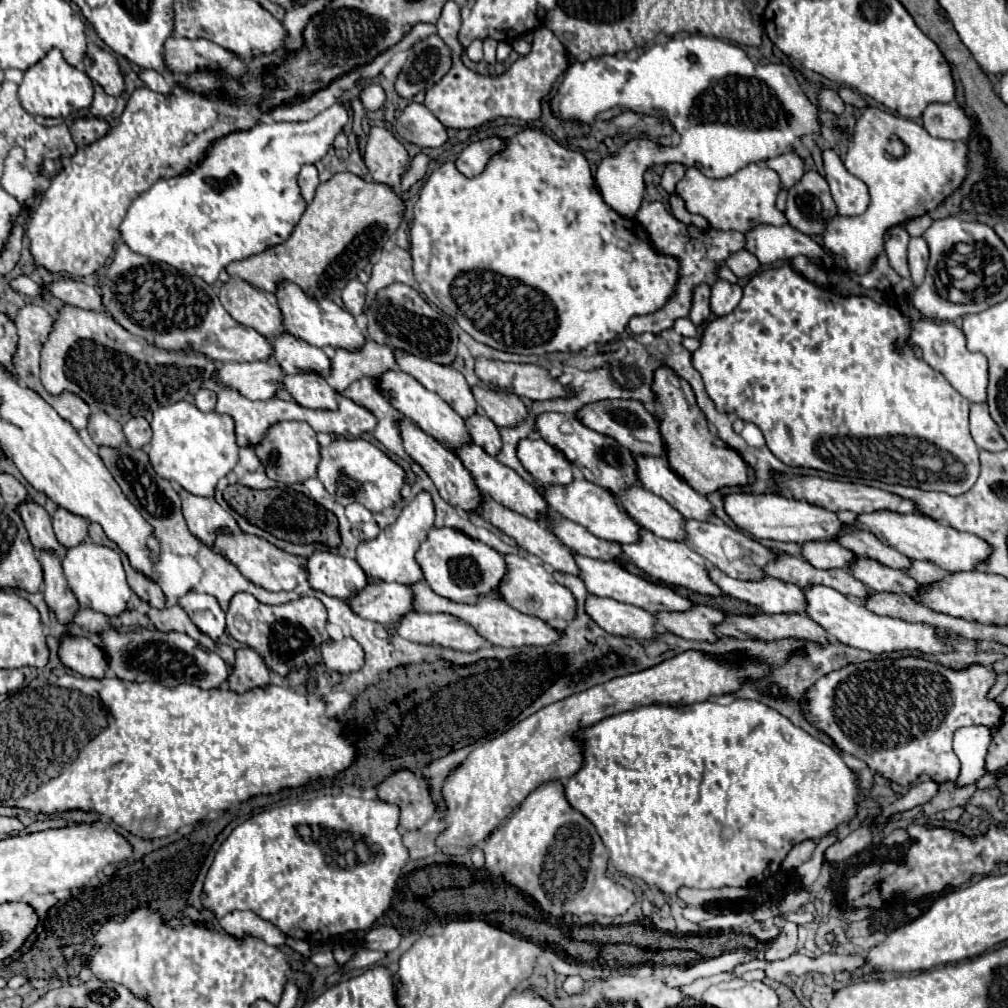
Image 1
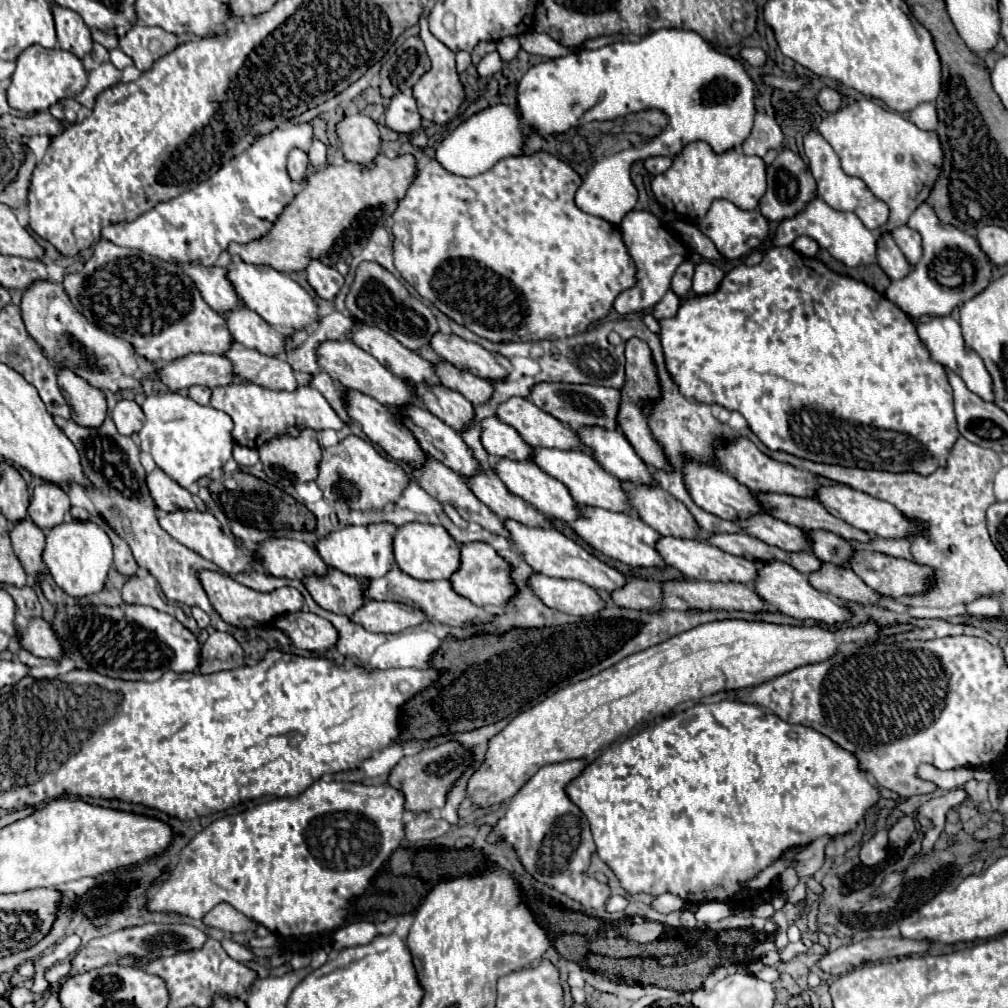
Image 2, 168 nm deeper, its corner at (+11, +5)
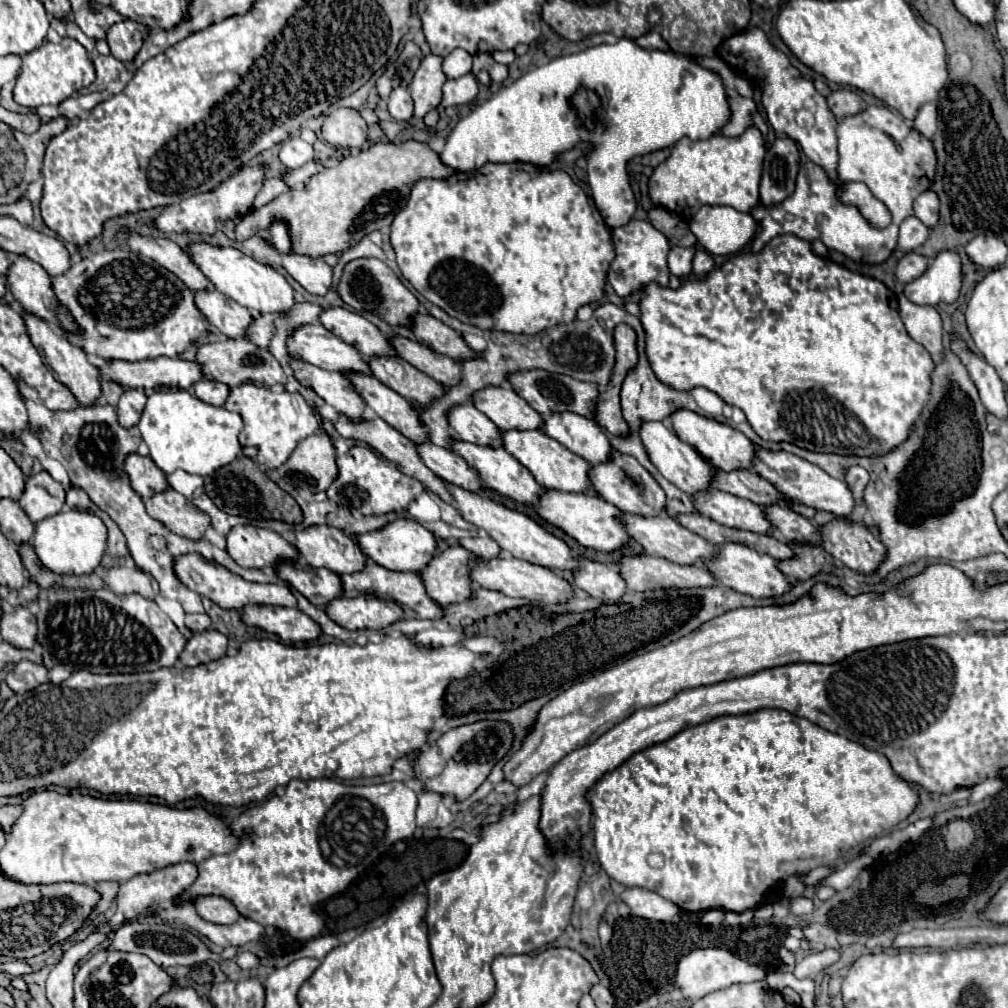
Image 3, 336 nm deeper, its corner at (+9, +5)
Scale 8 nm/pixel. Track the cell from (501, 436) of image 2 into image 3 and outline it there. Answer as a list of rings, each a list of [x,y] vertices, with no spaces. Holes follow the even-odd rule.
[[[472,403],[454,405],[446,411],[446,421],[450,429],[460,435],[462,441],[478,443],[478,445],[490,445],[490,447],[502,447],[500,431],[498,427]]]

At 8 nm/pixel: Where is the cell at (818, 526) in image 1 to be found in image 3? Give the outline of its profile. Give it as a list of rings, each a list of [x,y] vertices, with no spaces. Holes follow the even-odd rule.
[[[660,421],[642,423],[640,425],[640,439],[642,439],[642,445],[644,445],[644,449],[646,449],[648,459],[652,461],[652,465],[670,483],[674,483],[678,489],[682,489],[688,495],[694,495],[696,491],[710,489],[710,479],[712,479],[712,467],[710,467],[710,463],[694,447],[686,445],[670,429],[666,429],[664,423],[660,423]]]

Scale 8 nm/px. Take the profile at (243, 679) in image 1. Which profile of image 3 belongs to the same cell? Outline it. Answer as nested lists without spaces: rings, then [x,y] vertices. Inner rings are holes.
[[[214,629],[194,633],[192,639],[186,643],[184,651],[180,653],[180,661],[184,665],[196,667],[196,665],[220,659],[220,657],[226,655],[226,645],[228,645],[226,635],[222,635]]]

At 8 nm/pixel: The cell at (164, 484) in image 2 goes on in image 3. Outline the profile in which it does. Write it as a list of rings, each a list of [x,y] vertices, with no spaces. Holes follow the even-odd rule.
[[[132,453],[124,461],[124,469],[126,469],[128,477],[130,477],[132,489],[142,499],[148,499],[154,493],[160,493],[160,491],[168,489],[164,473],[154,465],[154,461],[150,457],[140,457],[140,455]]]

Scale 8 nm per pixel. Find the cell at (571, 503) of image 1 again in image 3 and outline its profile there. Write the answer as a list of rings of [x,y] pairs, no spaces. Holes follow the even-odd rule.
[[[450,439],[450,449],[462,457],[482,479],[484,487],[498,491],[500,495],[506,495],[518,503],[526,503],[526,505],[534,505],[538,501],[538,493],[542,491],[542,485],[536,483],[536,479],[532,477],[532,473],[522,467],[510,453],[506,453],[504,449],[496,449],[496,447],[488,447],[488,445],[474,445],[462,439]]]

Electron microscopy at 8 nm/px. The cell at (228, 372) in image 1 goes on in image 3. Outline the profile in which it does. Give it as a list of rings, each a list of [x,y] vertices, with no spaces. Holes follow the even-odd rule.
[[[158,357],[150,361],[110,361],[106,367],[100,367],[100,379],[104,381],[114,381],[122,387],[142,387],[142,389],[188,389],[192,383],[204,379],[202,369],[196,361],[182,361],[182,359],[170,359],[170,357]]]

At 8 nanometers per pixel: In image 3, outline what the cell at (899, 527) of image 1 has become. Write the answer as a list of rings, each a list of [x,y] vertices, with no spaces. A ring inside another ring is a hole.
[[[756,449],[752,469],[762,479],[770,481],[784,497],[794,499],[794,501],[798,501],[802,505],[814,507],[818,511],[830,511],[830,513],[834,513],[838,517],[846,517],[852,511],[852,507],[854,507],[854,497],[852,497],[850,489],[844,485],[844,481],[826,475],[826,471],[820,469],[818,465],[808,463],[802,457],[796,457],[792,453],[770,451],[770,449]]]

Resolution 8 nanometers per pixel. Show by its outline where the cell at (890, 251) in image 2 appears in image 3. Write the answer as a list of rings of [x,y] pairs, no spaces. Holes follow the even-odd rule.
[[[908,253],[906,257],[902,257],[898,261],[896,277],[898,277],[900,283],[910,283],[910,281],[914,281],[916,277],[920,277],[926,271],[926,265],[928,265],[928,259],[924,255]]]

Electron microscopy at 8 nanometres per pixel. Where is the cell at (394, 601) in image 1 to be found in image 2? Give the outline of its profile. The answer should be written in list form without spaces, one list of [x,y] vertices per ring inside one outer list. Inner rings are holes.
[[[332,569],[326,577],[306,577],[304,585],[320,607],[352,617],[352,613],[364,605],[364,597],[360,597],[360,581],[366,579],[348,577],[338,569]]]

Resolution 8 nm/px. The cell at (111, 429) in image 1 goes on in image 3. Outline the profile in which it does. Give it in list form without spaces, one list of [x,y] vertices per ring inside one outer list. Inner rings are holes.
[[[22,311],[22,319],[24,319],[24,325],[26,325],[26,331],[30,333],[30,339],[32,339],[34,347],[40,351],[46,365],[52,369],[54,377],[58,381],[62,381],[74,393],[74,397],[78,399],[80,405],[96,403],[96,399],[100,397],[100,377],[98,377],[98,369],[88,361],[86,353],[80,347],[74,347],[72,343],[68,343],[50,323],[42,321],[40,317],[34,317],[32,313]]]

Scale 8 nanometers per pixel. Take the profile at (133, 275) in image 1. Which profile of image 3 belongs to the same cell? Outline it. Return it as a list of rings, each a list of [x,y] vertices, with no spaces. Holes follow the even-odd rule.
[[[116,249],[86,257],[76,263],[68,273],[54,277],[52,291],[58,299],[58,305],[64,307],[78,325],[76,331],[62,329],[62,335],[82,351],[104,359],[144,361],[156,357],[178,357],[190,343],[194,343],[200,335],[208,333],[208,321],[196,309],[192,301],[192,291],[174,273],[162,269],[152,259],[132,251]]]

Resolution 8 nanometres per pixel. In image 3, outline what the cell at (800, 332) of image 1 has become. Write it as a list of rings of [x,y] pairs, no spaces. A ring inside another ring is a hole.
[[[794,235],[774,237],[774,241],[766,243],[760,253],[738,253],[722,263],[720,269],[712,269],[706,277],[688,277],[680,283],[678,289],[662,287],[658,283],[648,283],[642,287],[642,297],[638,301],[640,307],[640,323],[646,331],[646,357],[656,373],[656,377],[678,389],[688,391],[692,387],[706,387],[720,395],[728,405],[740,407],[746,413],[748,423],[752,429],[766,441],[788,441],[798,447],[818,451],[818,453],[836,453],[836,455],[866,455],[876,457],[888,453],[900,445],[906,437],[910,427],[920,415],[920,409],[930,397],[930,373],[934,369],[930,353],[908,337],[900,315],[896,297],[886,289],[884,283],[852,273],[850,269],[836,265],[834,261],[820,257],[812,251],[810,241],[802,241]]]

